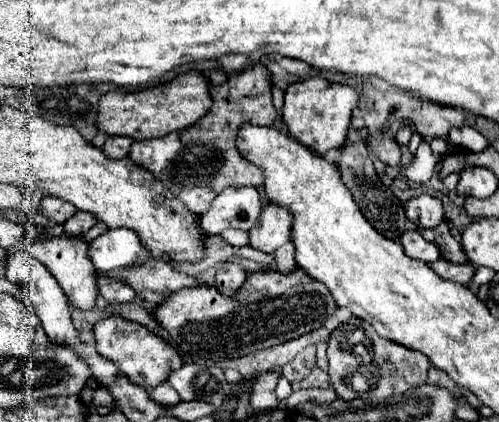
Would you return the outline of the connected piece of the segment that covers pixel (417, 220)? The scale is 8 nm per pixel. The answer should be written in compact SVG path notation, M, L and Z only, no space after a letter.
M419 194L417 198L411 198L405 204L405 212L413 224L419 224L423 228L433 228L433 226L445 222L443 204L439 198L431 196L431 194Z

